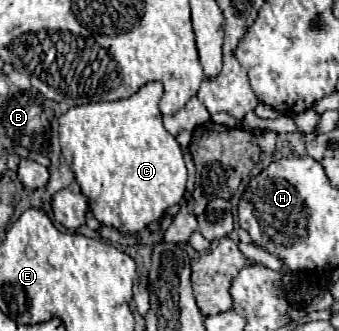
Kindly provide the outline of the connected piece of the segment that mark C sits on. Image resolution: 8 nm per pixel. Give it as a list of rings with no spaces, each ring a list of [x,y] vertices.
[[[147,82],[129,98],[75,106],[59,116],[59,140],[63,156],[67,158],[75,180],[81,186],[81,192],[89,198],[93,216],[101,224],[113,226],[123,234],[137,234],[147,224],[159,220],[165,208],[177,204],[185,192],[187,168],[175,136],[169,134],[163,126],[161,112],[157,108],[161,96],[163,84]]]

